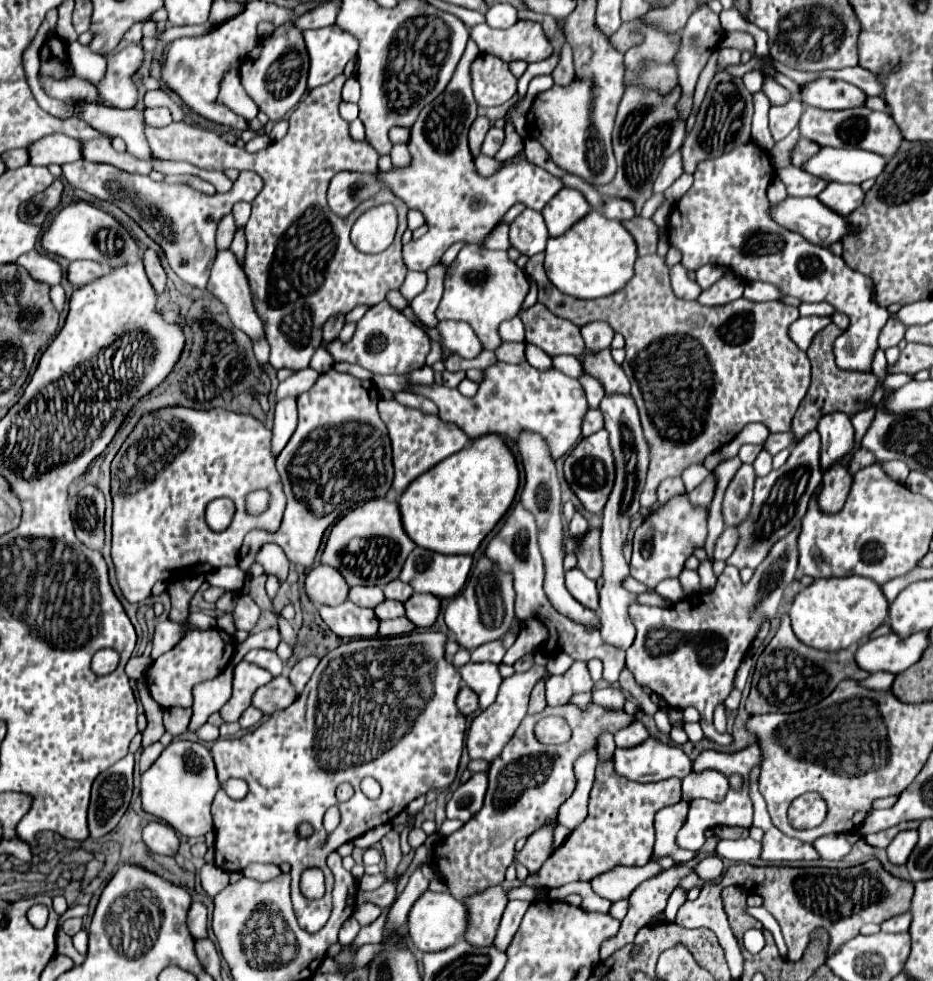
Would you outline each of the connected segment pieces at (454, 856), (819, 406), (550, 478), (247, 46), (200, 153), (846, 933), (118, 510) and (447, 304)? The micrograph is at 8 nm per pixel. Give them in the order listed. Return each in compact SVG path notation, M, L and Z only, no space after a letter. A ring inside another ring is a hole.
M571 703L561 707L547 707L537 715L527 715L515 731L515 737L505 745L503 753L495 757L495 761L491 761L487 773L489 789L483 809L475 817L471 817L459 831L443 837L439 845L435 843L433 847L433 865L453 897L464 900L485 891L491 885L499 885L505 879L505 869L513 863L517 839L529 837L533 831L553 821L561 803L573 793L573 761L585 749L595 745L605 729L615 733L631 721L633 717L625 711L605 711L599 705L591 705L589 711L583 713ZM549 713L563 715L569 721L569 727L573 731L569 743L559 747L545 747L535 739L533 727L537 719Z
M827 325L827 329L823 329L821 333L815 335L811 347L807 349L807 355L811 359L811 367L813 367L813 377L811 377L811 387L805 395L805 399L801 401L795 419L793 419L793 433L795 437L803 437L807 435L811 429L817 427L817 421L833 411L843 411L851 418L855 413L863 411L865 407L861 403L869 401L873 395L873 389L877 385L877 377L875 373L851 373L851 371L843 371L839 367L835 367L835 355L833 355L833 341L843 333L843 329L839 329L837 325Z
M521 433L519 453L521 453L521 459L523 459L523 469L525 469L525 487L521 491L521 501L523 501L525 509L529 509L535 515L537 531L539 531L539 547L541 547L543 563L545 563L543 589L545 589L551 605L559 613L563 613L565 617L569 617L575 623L583 623L591 631L599 631L601 621L599 621L597 611L587 609L579 601L575 601L575 597L571 597L571 593L567 591L567 587L563 583L563 557L565 557L567 551L563 549L565 531L563 531L563 523L561 523L561 491L559 491L555 461L551 459L551 455L547 451L547 443L537 433Z
M251 1L241 15L217 25L207 35L183 37L183 39L177 39L177 41L169 43L167 49L165 49L165 59L161 61L163 83L171 91L175 91L187 107L191 107L193 111L197 111L205 119L211 119L211 121L227 125L227 127L235 127L235 129L241 129L241 131L251 129L247 119L239 117L237 113L233 113L225 105L217 103L219 81L221 81L221 77L227 69L231 69L233 65L239 65L239 61L243 61L243 57L255 47L255 43L259 41L257 25L261 21L269 19L275 25L281 25L285 21L289 21L291 17L293 17L291 9L277 7L277 5L267 3L267 1Z
M339 75L331 83L311 89L291 113L287 135L257 153L239 149L217 133L187 123L171 123L161 129L145 127L153 159L189 161L201 169L215 171L235 167L239 171L255 171L263 179L263 189L251 203L251 219L245 227L245 275L253 303L257 303L255 311L263 321L265 337L271 345L269 361L275 369L307 369L311 355L321 347L321 329L329 317L349 313L361 303L375 305L385 299L389 289L399 289L405 279L401 235L407 229L409 207L395 193L381 189L347 217L331 213L327 205L327 183L339 171L373 175L379 171L377 151L365 141L353 141L349 123L339 115L343 83L345 77ZM381 203L393 203L399 211L395 241L383 253L365 255L355 249L349 231L363 211Z
M869 859L863 865L851 869L825 869L825 867L757 867L751 863L731 865L719 883L709 883L701 889L695 901L687 903L687 913L679 913L679 925L687 929L707 927L715 931L719 939L719 909L721 909L721 889L737 885L749 893L757 893L765 899L765 909L781 925L781 933L787 943L787 961L799 961L807 949L809 935L813 929L823 927L831 935L829 955L841 947L851 937L859 935L861 925L881 923L889 917L909 911L913 885L891 877L877 859Z
M179 405L157 409L155 417L153 413L147 413L147 417L143 417L143 421L139 421L131 431L131 435L123 441L111 465L111 497L113 497L111 559L117 569L117 583L121 587L121 593L129 603L139 603L147 599L151 595L151 587L157 581L173 581L181 577L183 571L207 575L219 567L237 565L245 533L249 533L251 529L263 529L275 533L281 525L281 517L287 503L281 477L275 469L275 455L271 453L271 429L267 429L253 415L239 415L227 409L207 409L207 411L187 409ZM255 489L271 491L271 503L263 515L247 515L245 511L245 497L249 491ZM217 497L227 497L235 503L233 521L223 533L211 531L209 525L205 523L205 507L209 501Z
M465 245L457 259L447 267L445 291L437 307L437 319L469 323L479 341L487 349L495 349L501 343L499 325L519 313L527 291L529 283L525 273L513 261L509 261L505 251L489 251L479 245Z

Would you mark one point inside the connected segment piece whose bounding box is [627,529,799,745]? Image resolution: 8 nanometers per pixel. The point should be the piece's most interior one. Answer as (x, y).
(688, 654)

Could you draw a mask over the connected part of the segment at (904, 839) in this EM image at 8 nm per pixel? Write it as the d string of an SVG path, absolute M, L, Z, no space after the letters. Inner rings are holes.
M901 831L891 845L887 847L887 857L893 865L907 865L907 857L911 855L911 849L917 845L917 831Z

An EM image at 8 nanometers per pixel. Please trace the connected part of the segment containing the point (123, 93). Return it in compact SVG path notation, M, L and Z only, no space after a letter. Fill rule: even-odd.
M127 45L117 53L105 57L107 71L105 77L95 83L99 93L99 103L113 109L131 109L139 99L139 89L133 79L143 65L145 53L139 45Z

